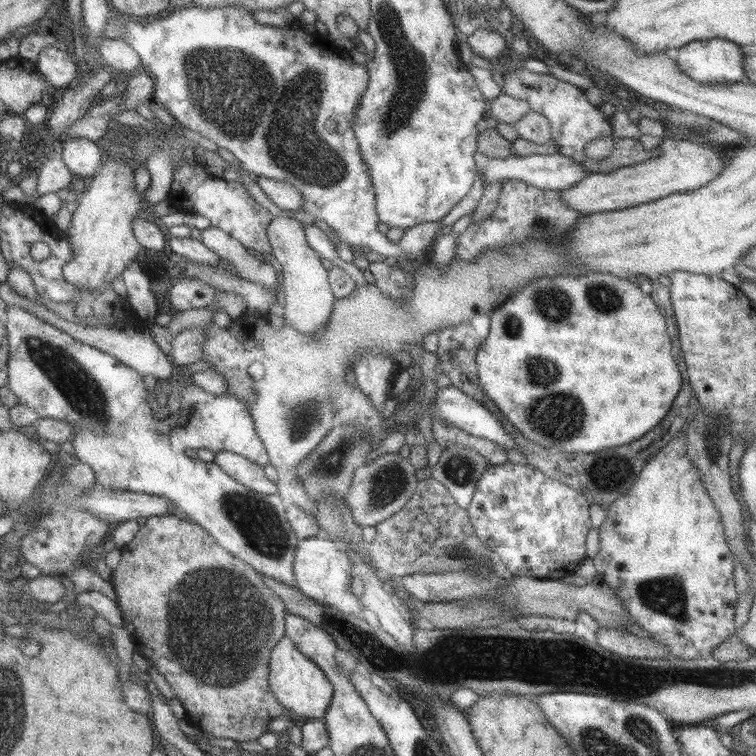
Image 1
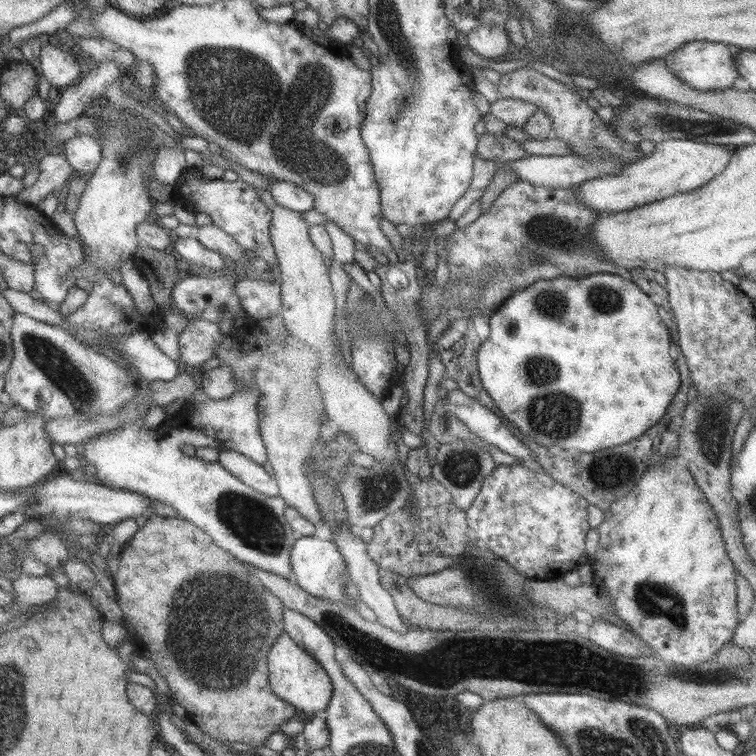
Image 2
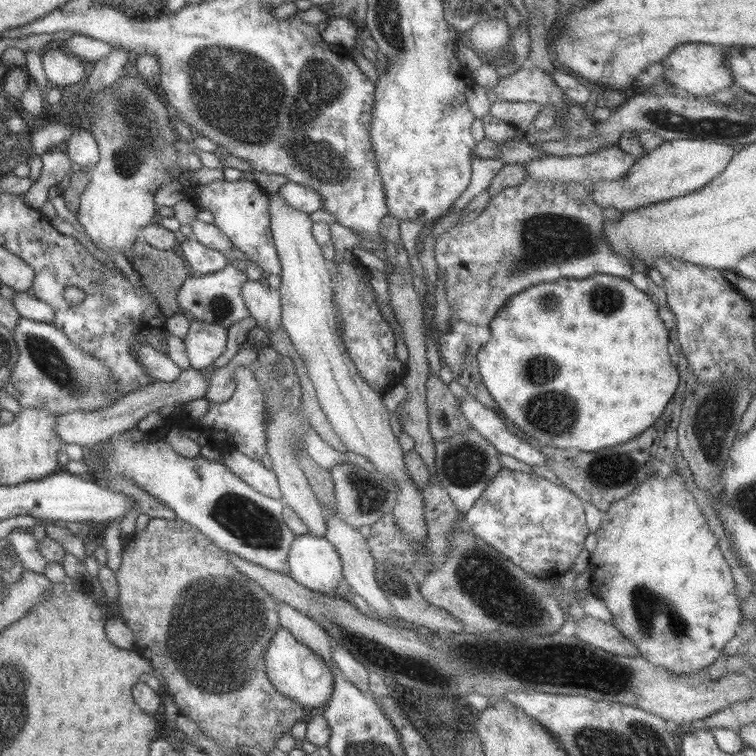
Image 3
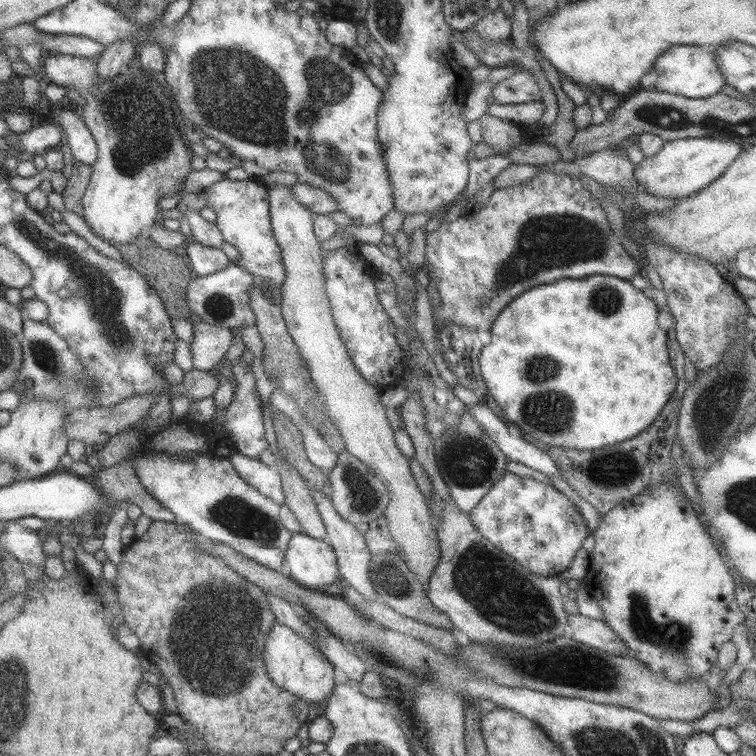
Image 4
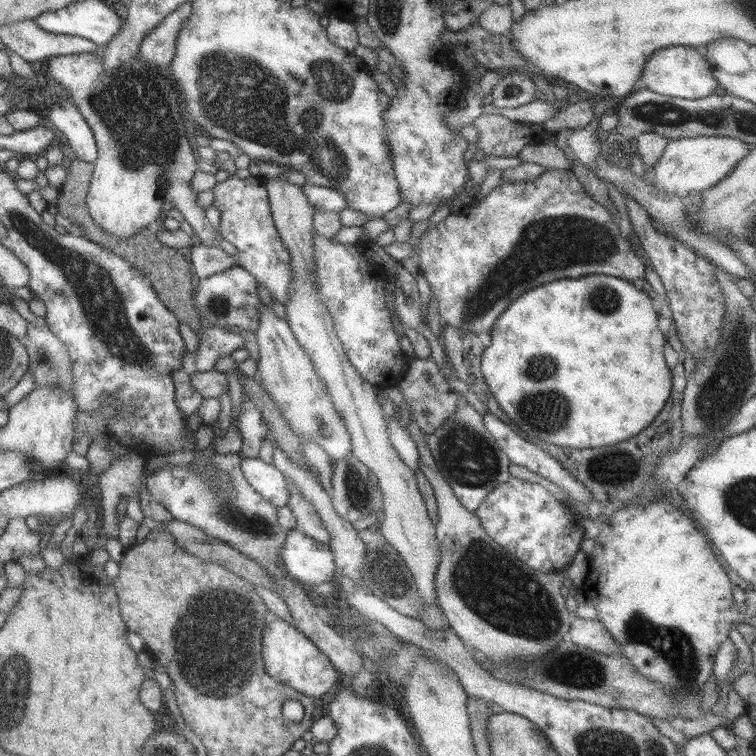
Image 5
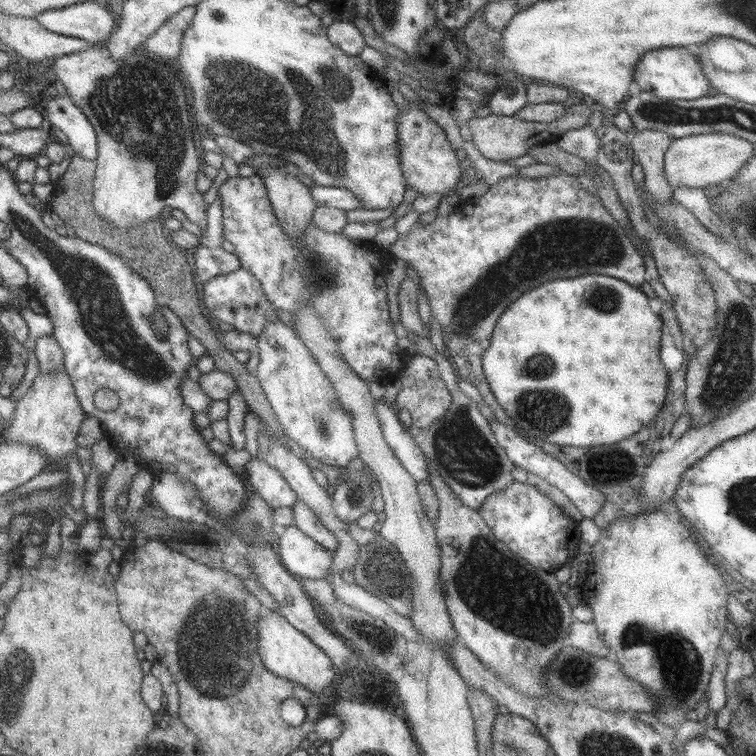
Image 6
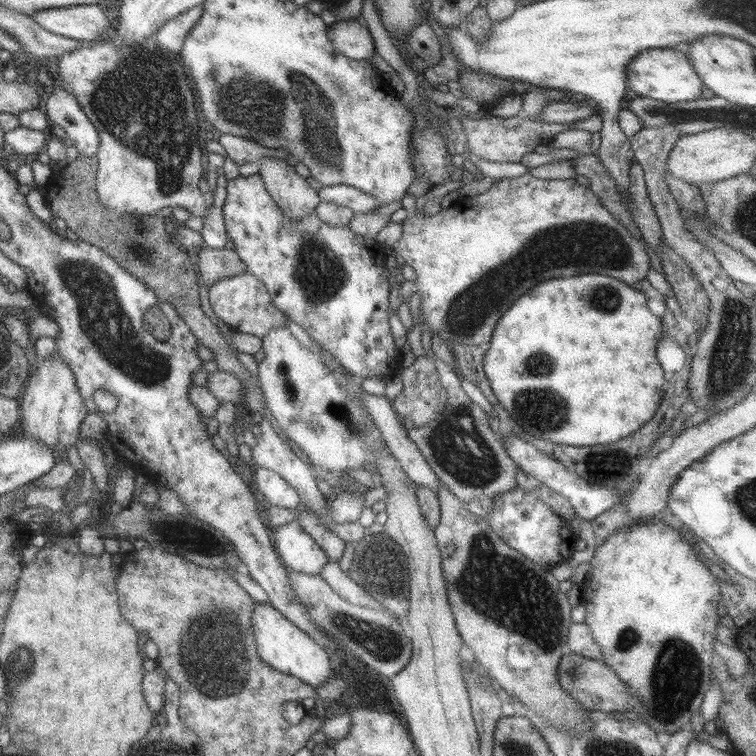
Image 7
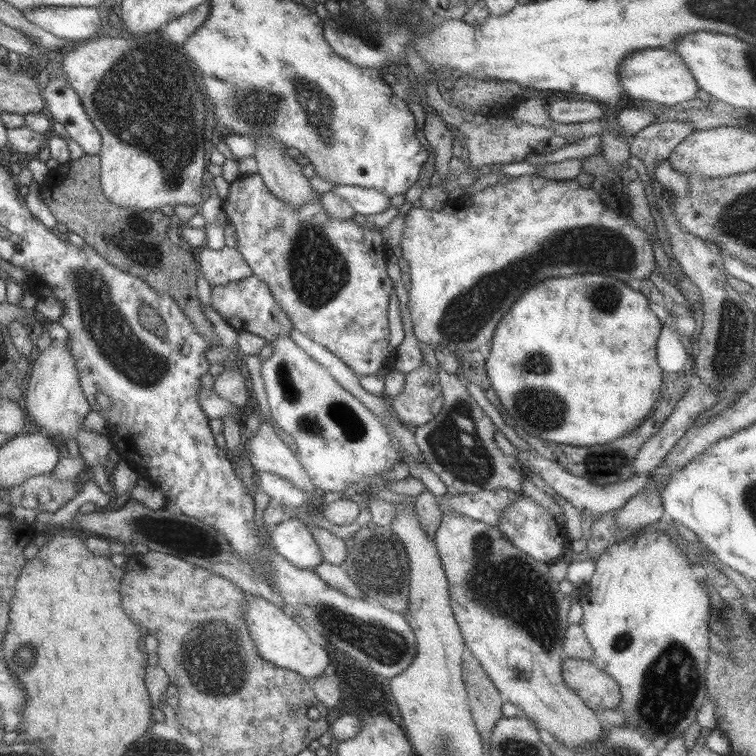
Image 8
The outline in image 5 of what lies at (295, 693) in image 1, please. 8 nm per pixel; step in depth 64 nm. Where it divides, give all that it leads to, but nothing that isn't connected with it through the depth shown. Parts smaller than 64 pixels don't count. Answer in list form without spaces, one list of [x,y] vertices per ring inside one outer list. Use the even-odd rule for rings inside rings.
[[[269,617],[261,634],[261,654],[267,674],[278,682],[300,692],[305,696],[319,700],[331,686],[335,686],[340,674],[329,663],[319,649],[285,620]]]

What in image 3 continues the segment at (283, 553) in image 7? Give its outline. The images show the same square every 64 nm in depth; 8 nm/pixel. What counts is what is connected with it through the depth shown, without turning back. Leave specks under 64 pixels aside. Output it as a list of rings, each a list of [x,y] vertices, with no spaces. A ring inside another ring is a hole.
[[[309,533],[297,535],[291,543],[287,574],[301,586],[327,597],[335,597],[342,576],[340,556],[325,538]]]

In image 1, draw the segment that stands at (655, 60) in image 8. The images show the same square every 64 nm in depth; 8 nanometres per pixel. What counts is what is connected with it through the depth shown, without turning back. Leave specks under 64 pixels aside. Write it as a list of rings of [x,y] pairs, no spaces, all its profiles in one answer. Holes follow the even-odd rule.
[[[724,38],[691,41],[671,52],[677,66],[698,83],[737,83],[745,76],[744,54],[738,44]]]

